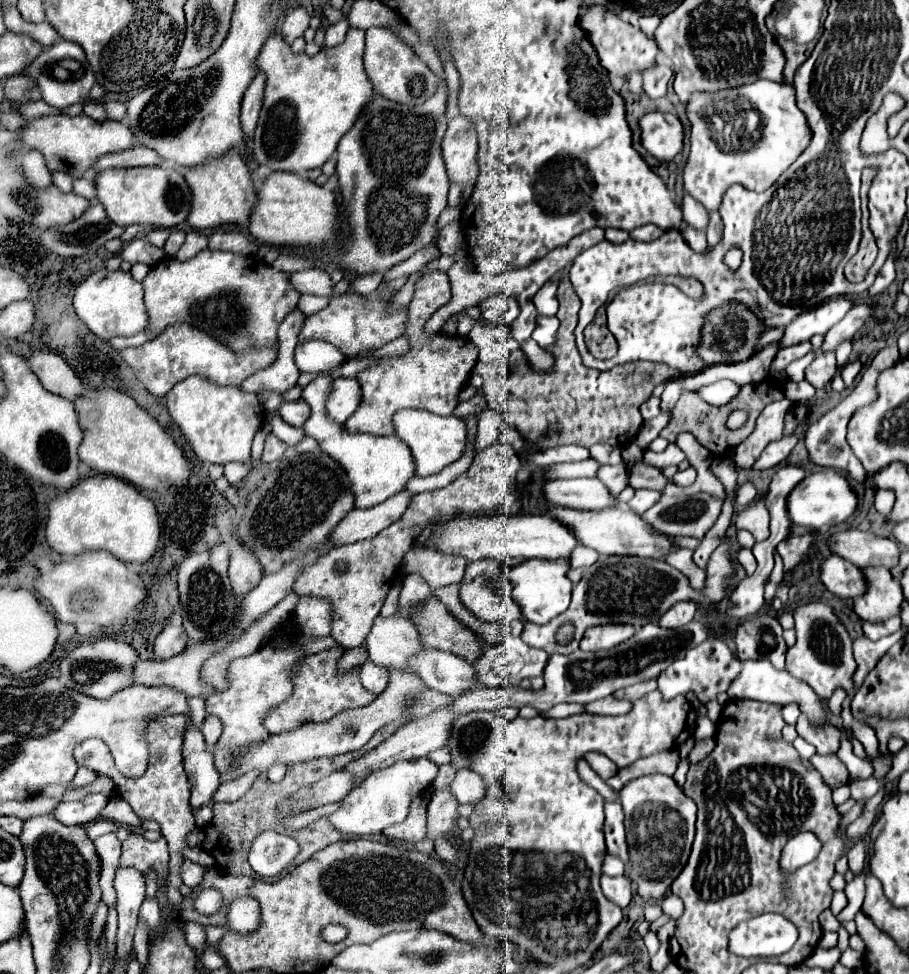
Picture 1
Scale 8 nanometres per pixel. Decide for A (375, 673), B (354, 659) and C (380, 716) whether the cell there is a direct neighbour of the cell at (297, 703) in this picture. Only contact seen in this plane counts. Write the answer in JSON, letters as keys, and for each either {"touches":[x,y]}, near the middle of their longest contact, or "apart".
{"A":{"touches":[362,685]},"B":{"touches":[338,662]},"C":{"touches":[325,720]}}

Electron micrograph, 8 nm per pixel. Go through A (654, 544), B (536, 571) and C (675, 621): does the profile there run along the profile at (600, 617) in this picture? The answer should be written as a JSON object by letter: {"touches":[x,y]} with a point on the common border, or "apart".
{"A":{"touches":[632,555]},"B":{"touches":[558,615]},"C":{"touches":[676,603]}}

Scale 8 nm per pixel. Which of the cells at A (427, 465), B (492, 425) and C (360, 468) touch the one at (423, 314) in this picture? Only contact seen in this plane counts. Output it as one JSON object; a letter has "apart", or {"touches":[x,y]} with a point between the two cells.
{"A":{"touches":[394,413]},"B":"apart","C":{"touches":[366,432]}}

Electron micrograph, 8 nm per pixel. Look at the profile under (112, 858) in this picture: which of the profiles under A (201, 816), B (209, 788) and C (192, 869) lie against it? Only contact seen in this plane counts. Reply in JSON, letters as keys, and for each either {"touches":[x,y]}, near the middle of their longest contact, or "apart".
{"A":"apart","B":"apart","C":"apart"}

